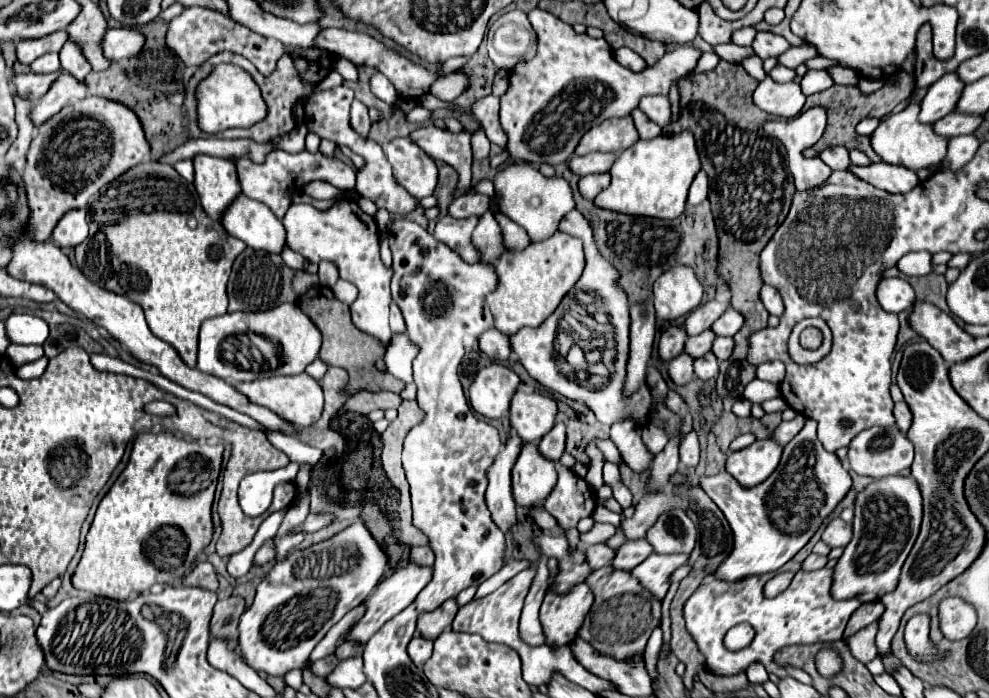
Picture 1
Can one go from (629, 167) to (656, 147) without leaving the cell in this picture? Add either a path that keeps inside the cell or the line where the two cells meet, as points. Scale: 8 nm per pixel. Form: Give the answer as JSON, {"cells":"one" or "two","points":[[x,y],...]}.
{"cells":"one","points":[[640,157]]}

